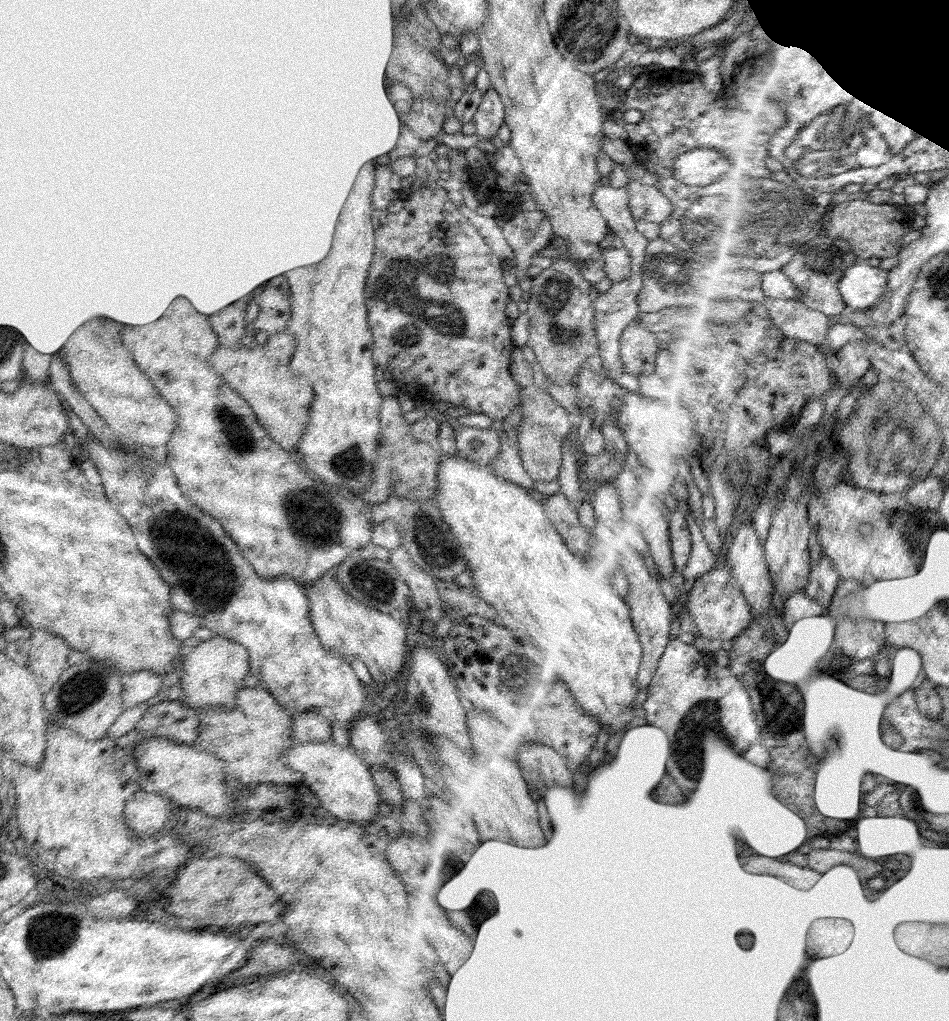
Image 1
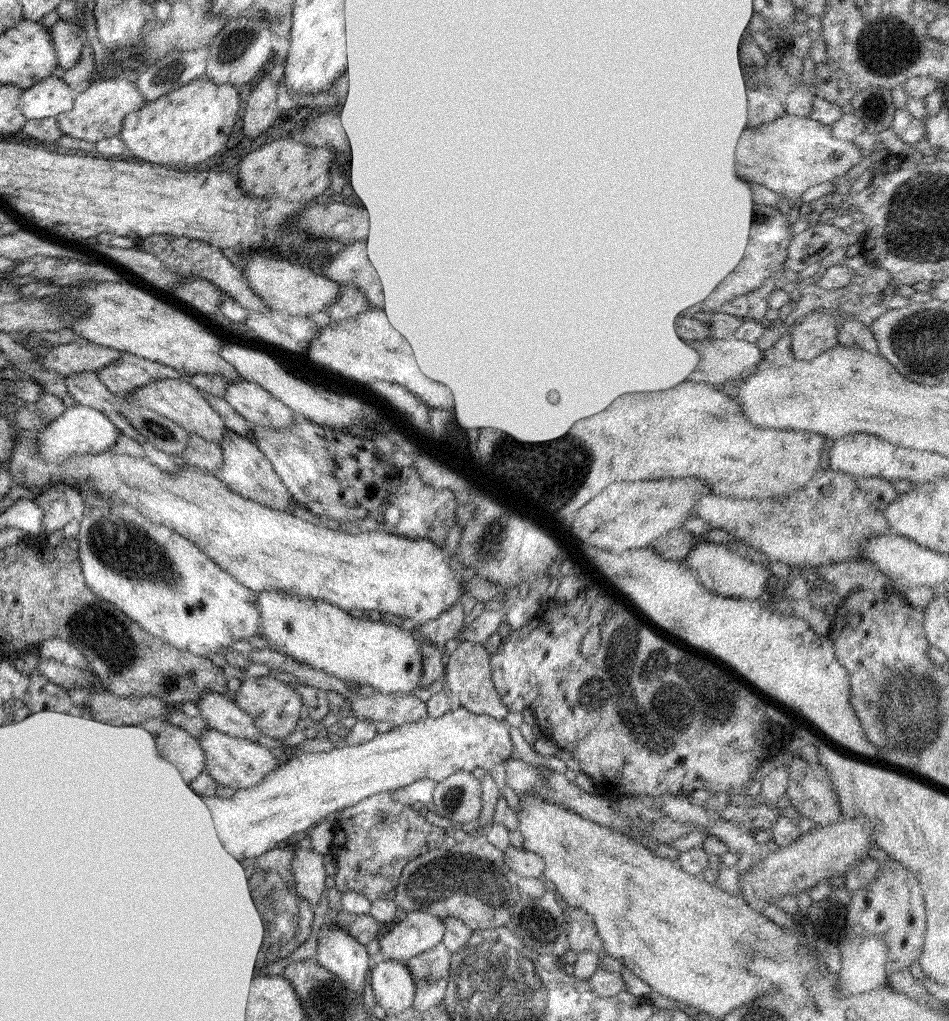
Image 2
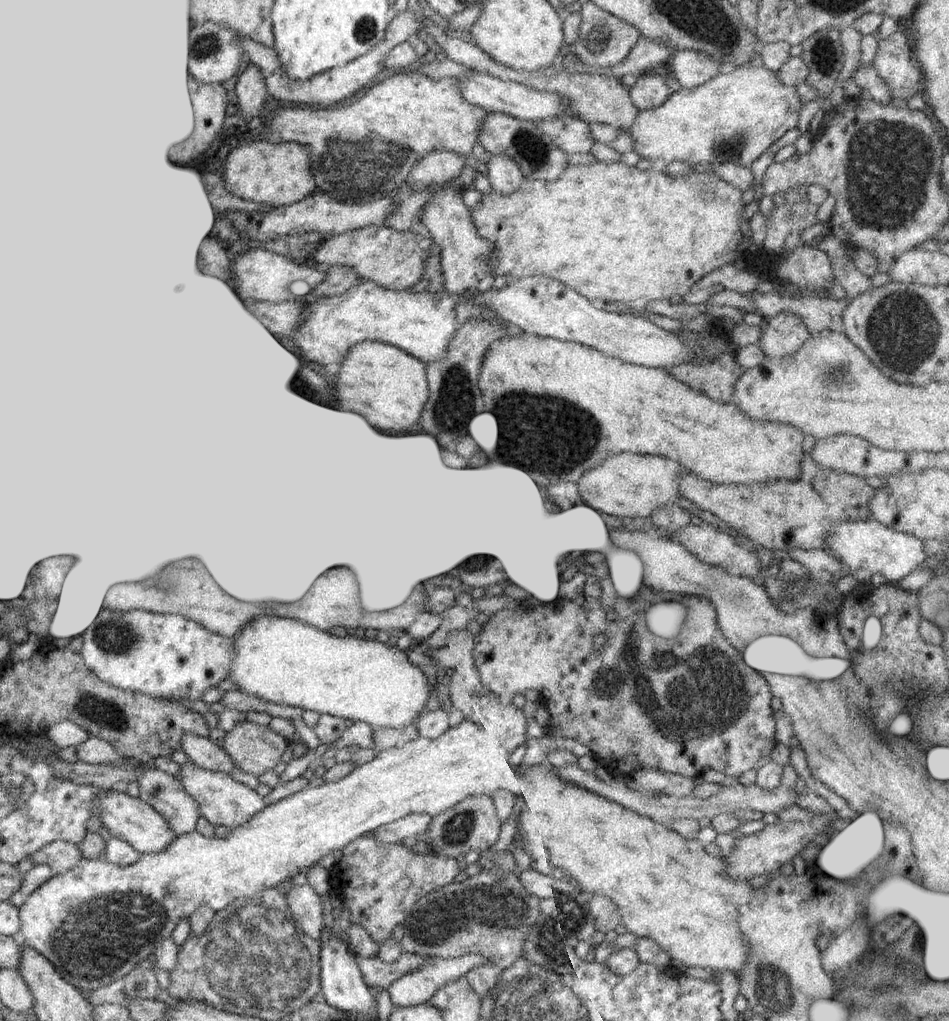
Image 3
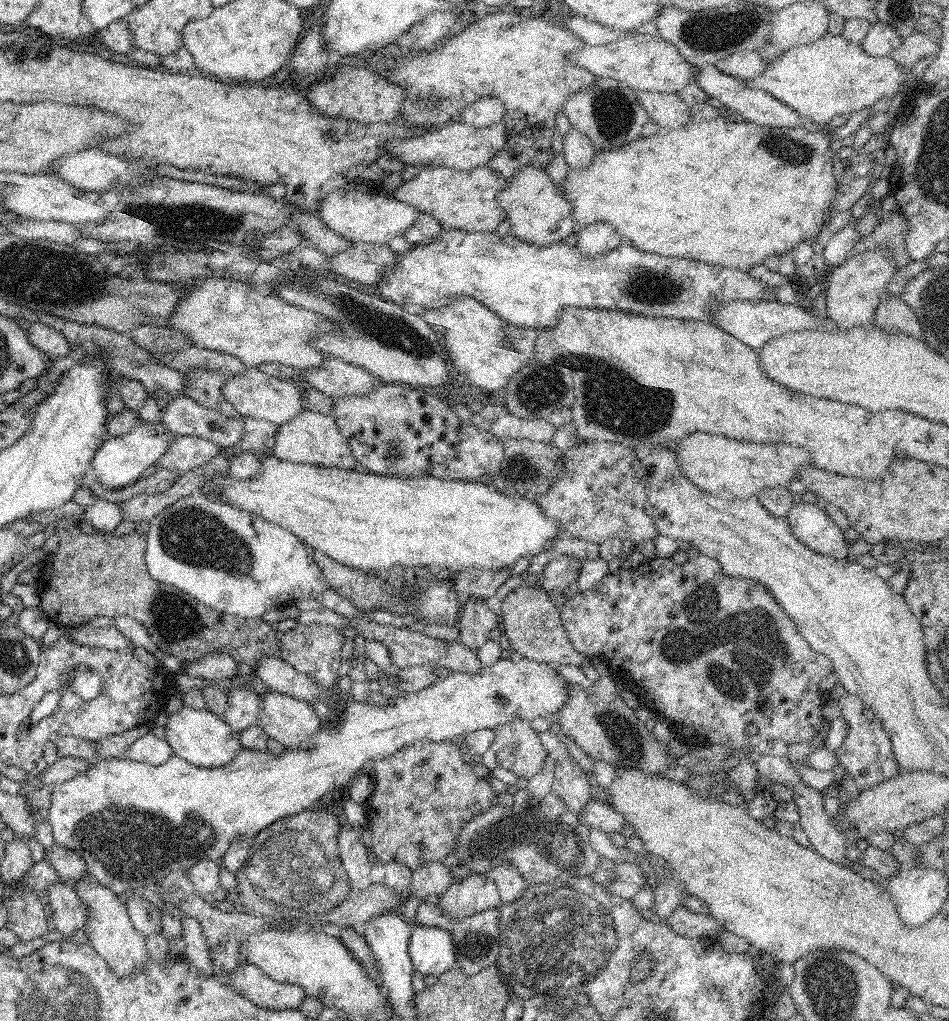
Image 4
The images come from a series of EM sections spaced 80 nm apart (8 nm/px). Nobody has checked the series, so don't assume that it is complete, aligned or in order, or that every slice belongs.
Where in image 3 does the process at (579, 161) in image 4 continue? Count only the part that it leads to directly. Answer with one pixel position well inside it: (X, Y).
(505, 176)

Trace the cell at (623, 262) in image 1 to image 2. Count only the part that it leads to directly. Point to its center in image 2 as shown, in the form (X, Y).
(522, 863)

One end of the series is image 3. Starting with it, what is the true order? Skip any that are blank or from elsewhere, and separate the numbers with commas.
3, 2, 4, 1

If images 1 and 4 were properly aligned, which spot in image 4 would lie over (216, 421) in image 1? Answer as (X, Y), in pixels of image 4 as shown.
(769, 417)

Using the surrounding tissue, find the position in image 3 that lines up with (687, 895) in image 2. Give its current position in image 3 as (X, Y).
(703, 868)

